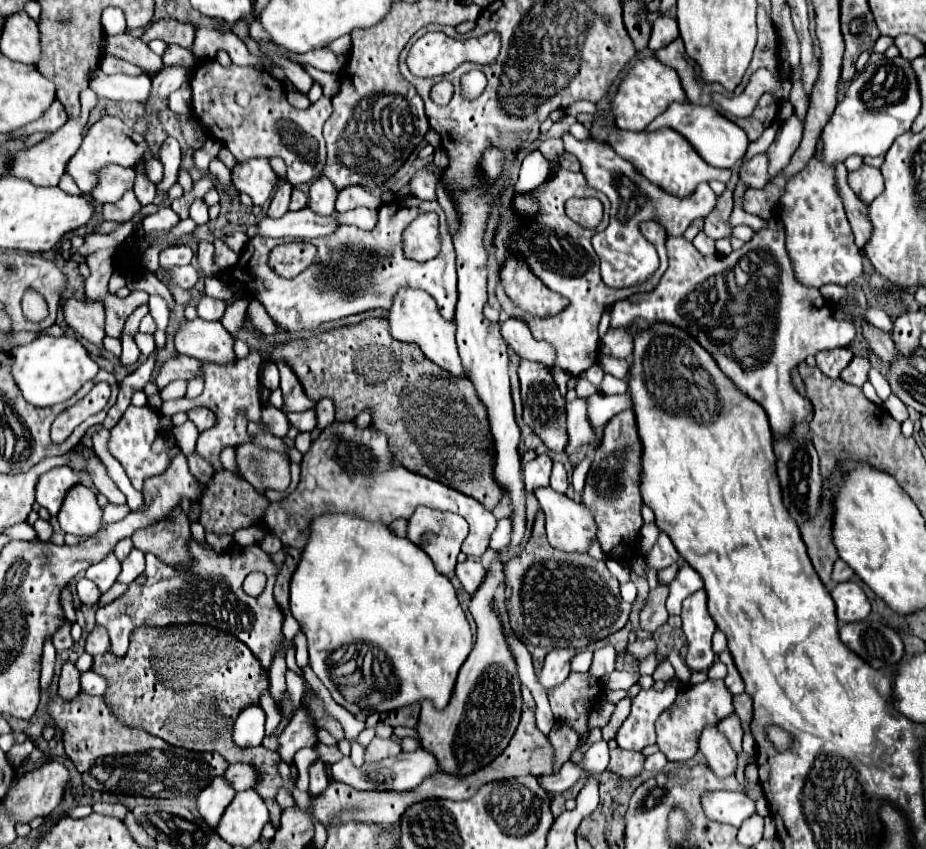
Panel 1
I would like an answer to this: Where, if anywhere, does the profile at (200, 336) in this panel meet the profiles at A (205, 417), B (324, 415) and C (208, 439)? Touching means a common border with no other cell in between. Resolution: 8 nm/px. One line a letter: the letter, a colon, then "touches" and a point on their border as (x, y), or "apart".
A: apart
B: apart
C: touches (218, 363)

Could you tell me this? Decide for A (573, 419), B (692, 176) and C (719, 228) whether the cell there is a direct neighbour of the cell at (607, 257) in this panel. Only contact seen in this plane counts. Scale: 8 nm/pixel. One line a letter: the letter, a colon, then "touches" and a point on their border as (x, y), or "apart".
A: apart
B: touches (649, 179)
C: touches (714, 207)

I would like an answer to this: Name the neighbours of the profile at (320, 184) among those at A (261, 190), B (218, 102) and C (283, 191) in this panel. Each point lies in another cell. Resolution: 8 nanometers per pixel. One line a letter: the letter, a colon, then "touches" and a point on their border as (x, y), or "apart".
A: apart
B: touches (316, 178)
C: apart

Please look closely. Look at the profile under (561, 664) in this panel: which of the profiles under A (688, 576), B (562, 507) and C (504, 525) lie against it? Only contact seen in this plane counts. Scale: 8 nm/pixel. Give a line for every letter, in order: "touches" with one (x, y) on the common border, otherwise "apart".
A: apart
B: apart
C: apart

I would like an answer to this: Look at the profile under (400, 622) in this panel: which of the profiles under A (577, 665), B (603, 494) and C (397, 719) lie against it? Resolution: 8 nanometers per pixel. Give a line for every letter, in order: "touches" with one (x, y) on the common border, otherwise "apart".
A: apart
B: apart
C: touches (403, 706)

